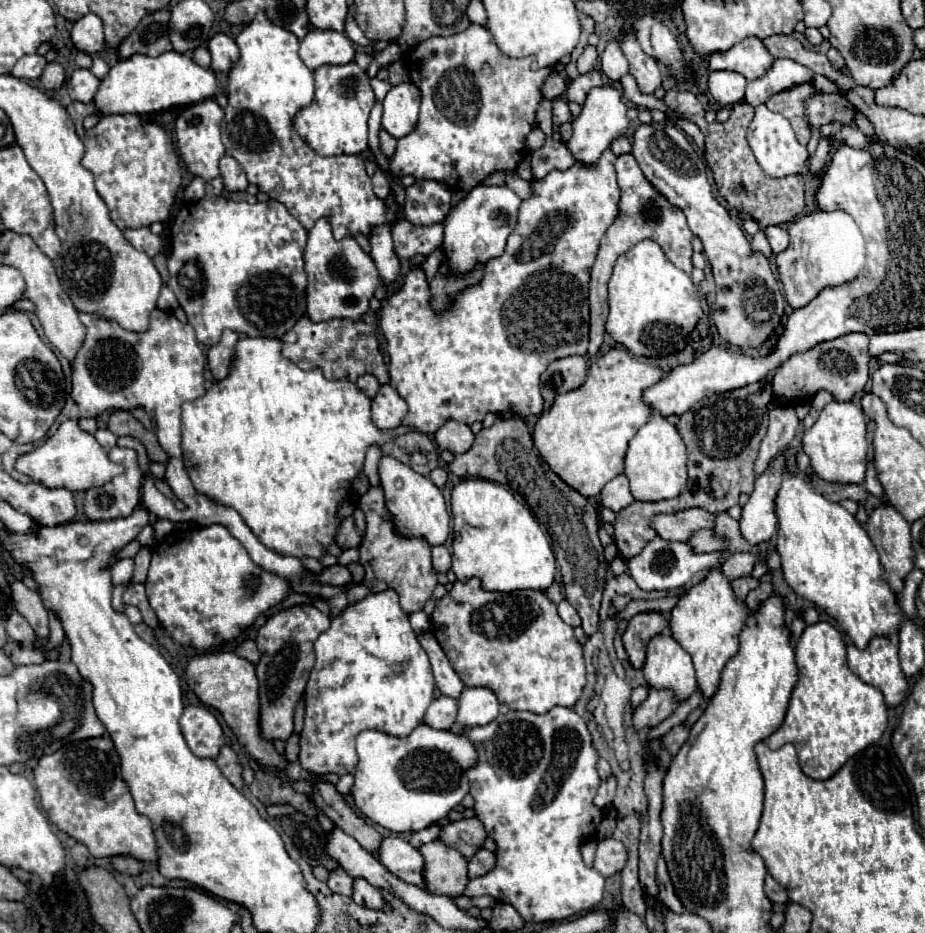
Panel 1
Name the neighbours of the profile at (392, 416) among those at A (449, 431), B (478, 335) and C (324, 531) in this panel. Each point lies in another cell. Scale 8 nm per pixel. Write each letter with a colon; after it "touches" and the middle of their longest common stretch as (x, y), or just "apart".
A: apart
B: touches (403, 400)
C: touches (375, 424)

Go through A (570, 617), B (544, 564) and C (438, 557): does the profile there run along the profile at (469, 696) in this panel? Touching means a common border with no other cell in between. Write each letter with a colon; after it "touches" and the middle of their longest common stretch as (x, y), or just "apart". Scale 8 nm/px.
A: apart
B: apart
C: apart

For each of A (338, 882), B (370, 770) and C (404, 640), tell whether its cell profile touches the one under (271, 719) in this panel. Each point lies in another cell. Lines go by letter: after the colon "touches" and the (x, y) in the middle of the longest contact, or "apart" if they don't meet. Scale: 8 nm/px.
A: apart
B: apart
C: touches (314, 654)

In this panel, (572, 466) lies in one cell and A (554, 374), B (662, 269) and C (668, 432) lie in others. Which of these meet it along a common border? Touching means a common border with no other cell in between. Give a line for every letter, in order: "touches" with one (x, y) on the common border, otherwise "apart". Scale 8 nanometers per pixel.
A: touches (568, 390)
B: touches (629, 352)
C: touches (629, 441)

